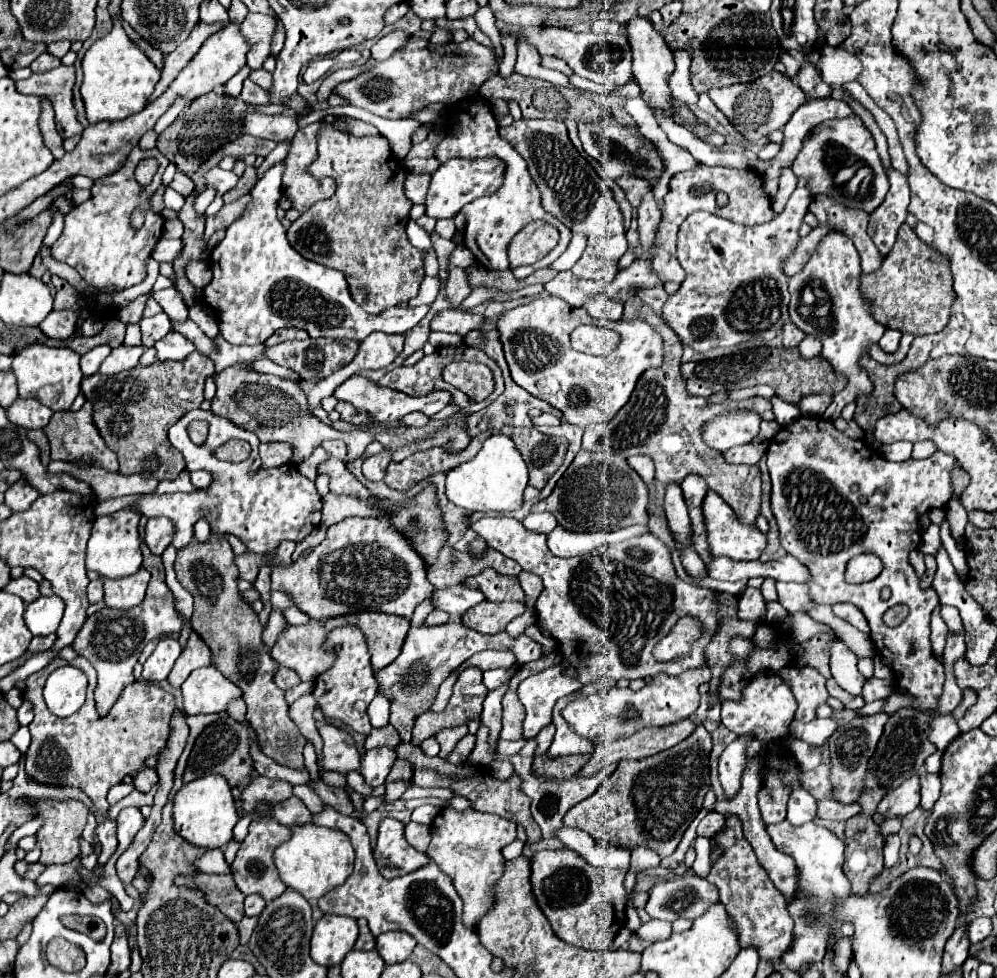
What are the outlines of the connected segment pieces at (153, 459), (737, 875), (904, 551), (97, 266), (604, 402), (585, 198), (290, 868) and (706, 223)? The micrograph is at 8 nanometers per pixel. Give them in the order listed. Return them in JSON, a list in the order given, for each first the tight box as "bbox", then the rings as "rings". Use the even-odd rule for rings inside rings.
[{"bbox":[81,352,215,480],"rings":[[[193,352],[181,362],[155,362],[153,366],[147,368],[137,366],[133,370],[119,372],[113,376],[105,376],[99,372],[93,376],[85,376],[85,380],[81,382],[81,392],[93,404],[93,422],[99,434],[103,436],[105,444],[119,456],[121,474],[141,474],[157,480],[175,480],[179,476],[179,472],[185,468],[185,460],[171,446],[167,438],[167,430],[179,418],[183,418],[183,414],[199,408],[199,404],[203,402],[205,380],[213,374],[213,370],[215,368],[209,358],[205,358],[199,352]]]},{"bbox":[707,818,793,962],"rings":[[[729,818],[723,832],[719,834],[719,846],[723,846],[723,856],[717,864],[711,866],[707,880],[719,890],[719,902],[725,906],[733,930],[739,938],[741,948],[753,946],[759,952],[759,958],[765,962],[779,962],[793,942],[793,920],[787,912],[785,898],[775,890],[767,872],[757,862],[757,856],[751,844],[745,840],[739,818]]]},{"bbox":[765,416,961,752],"rings":[[[805,416],[783,426],[769,442],[765,456],[767,456],[767,468],[769,468],[769,476],[773,484],[771,510],[779,526],[779,534],[781,534],[779,540],[787,554],[791,554],[793,558],[797,558],[809,568],[811,578],[807,580],[807,586],[809,586],[811,600],[815,600],[817,604],[829,604],[829,606],[837,602],[849,602],[849,604],[855,604],[863,612],[863,616],[867,618],[871,626],[871,640],[875,648],[881,652],[879,656],[893,662],[893,678],[895,678],[893,682],[897,690],[913,698],[913,704],[911,704],[913,710],[925,710],[931,716],[929,738],[937,746],[937,750],[943,752],[959,736],[959,728],[957,728],[957,720],[951,714],[937,712],[939,698],[943,694],[945,672],[943,672],[943,664],[933,656],[933,650],[931,650],[929,620],[931,620],[931,610],[939,604],[939,596],[935,590],[923,592],[919,588],[919,576],[915,574],[915,570],[905,568],[905,566],[909,566],[907,562],[909,552],[917,548],[911,544],[913,542],[917,544],[917,538],[919,538],[919,516],[929,512],[931,508],[947,506],[947,502],[953,498],[951,474],[957,466],[961,468],[961,464],[951,454],[945,454],[941,450],[933,452],[925,460],[909,458],[905,462],[889,462],[877,452],[873,452],[865,442],[847,438],[843,432],[835,428],[833,422],[823,420],[823,418],[805,418]],[[813,444],[817,446],[817,450],[815,454],[809,456],[807,448]],[[857,554],[877,554],[881,558],[883,574],[875,578],[875,584],[853,586],[843,580],[845,564],[849,562],[849,558]],[[885,586],[893,592],[893,598],[889,598],[887,602],[883,602],[879,596]],[[895,604],[907,604],[911,616],[907,616],[899,626],[889,628],[883,624],[883,614],[887,608]]]},{"bbox":[51,146,169,290],"rings":[[[135,146],[125,162],[123,168],[119,168],[115,174],[95,180],[91,186],[91,198],[79,206],[75,206],[67,216],[65,216],[65,228],[59,240],[51,248],[51,256],[59,262],[65,262],[73,266],[81,278],[89,284],[93,284],[97,290],[103,290],[107,286],[117,286],[117,290],[125,290],[133,284],[139,284],[147,276],[145,262],[151,256],[155,244],[159,242],[163,234],[163,216],[151,212],[149,198],[157,192],[161,186],[161,174],[167,168],[169,160],[157,150],[141,150]],[[143,158],[155,158],[159,162],[159,170],[153,178],[153,182],[147,186],[145,192],[141,192],[141,186],[135,182],[135,166]],[[103,200],[103,206],[101,206]],[[141,206],[145,212],[145,224],[143,228],[135,230],[131,228],[131,212],[133,208]]]},{"bbox":[495,296,663,428],"rings":[[[555,296],[535,298],[525,306],[499,314],[495,320],[511,378],[535,398],[561,410],[569,424],[587,428],[615,418],[615,414],[627,404],[643,370],[661,366],[663,340],[655,328],[643,320],[609,322],[619,324],[619,346],[609,356],[589,356],[575,352],[569,344],[569,334],[579,324],[599,322],[589,318],[583,308],[571,308]]]},{"bbox":[499,120,627,280],"rings":[[[517,120],[507,128],[499,128],[499,136],[525,158],[531,178],[541,192],[543,208],[569,230],[579,230],[587,238],[583,256],[575,266],[563,272],[571,272],[587,280],[617,274],[617,262],[627,250],[623,214],[605,180],[599,178],[589,162],[573,148],[565,124],[559,120]]]},{"bbox":[273,824,355,902],"rings":[[[315,824],[293,826],[291,830],[293,830],[291,840],[283,842],[273,856],[279,876],[287,884],[287,888],[301,892],[305,900],[309,902],[319,900],[329,890],[333,890],[335,886],[341,886],[349,878],[353,870],[355,850],[349,838],[339,830],[331,830],[331,828],[323,828]]]},{"bbox":[663,178,811,360],"rings":[[[799,178],[797,190],[791,194],[791,198],[789,198],[789,202],[787,202],[787,206],[785,206],[785,210],[783,210],[779,216],[775,216],[771,222],[765,222],[765,224],[755,226],[755,228],[749,228],[749,226],[741,226],[741,224],[723,220],[723,218],[719,218],[719,216],[715,216],[715,214],[711,214],[711,212],[693,212],[693,214],[679,226],[679,236],[677,236],[677,260],[679,260],[681,268],[687,272],[687,278],[685,278],[685,282],[681,284],[679,292],[673,294],[673,296],[669,296],[667,304],[663,306],[663,318],[665,318],[665,322],[675,330],[675,334],[681,338],[681,342],[683,342],[685,346],[691,346],[691,348],[697,350],[697,352],[711,352],[711,350],[715,350],[715,356],[707,358],[707,360],[710,360],[737,353],[745,349],[757,347],[772,348],[770,347],[770,342],[773,338],[778,336],[782,337],[783,322],[789,322],[789,308],[787,308],[787,306],[789,306],[789,290],[787,290],[787,280],[789,280],[789,278],[781,272],[781,260],[787,258],[787,256],[795,250],[795,246],[797,246],[797,242],[799,242],[799,226],[801,226],[801,222],[803,222],[803,218],[805,218],[805,214],[807,214],[809,202],[811,202],[811,190],[807,190],[807,182],[803,182],[803,178]]]}]

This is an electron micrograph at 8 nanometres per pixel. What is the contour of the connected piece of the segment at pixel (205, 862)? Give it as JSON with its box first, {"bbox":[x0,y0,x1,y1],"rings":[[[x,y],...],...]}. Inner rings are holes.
{"bbox":[193,850,231,874],"rings":[[[207,850],[203,856],[199,856],[195,862],[193,862],[195,870],[201,870],[201,872],[207,872],[207,874],[231,874],[231,868],[229,864],[225,862],[223,858],[223,850]]]}

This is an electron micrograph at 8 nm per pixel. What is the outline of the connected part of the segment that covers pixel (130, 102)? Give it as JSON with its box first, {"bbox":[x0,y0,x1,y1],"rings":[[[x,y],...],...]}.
{"bbox":[81,18,159,124],"rings":[[[120,18],[114,20],[113,30],[99,38],[83,58],[83,84],[81,98],[85,104],[85,116],[89,124],[101,120],[125,120],[137,112],[141,112],[153,94],[155,84],[159,82],[159,72],[155,72],[155,64],[131,42],[121,28]]]}

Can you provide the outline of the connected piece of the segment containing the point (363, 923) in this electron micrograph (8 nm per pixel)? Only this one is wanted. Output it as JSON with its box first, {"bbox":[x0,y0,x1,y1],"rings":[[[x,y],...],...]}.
{"bbox":[353,918,375,950],"rings":[[[359,918],[357,924],[359,924],[359,938],[357,938],[353,948],[355,950],[373,950],[375,948],[375,938],[373,938],[373,934],[367,928],[367,920]]]}

